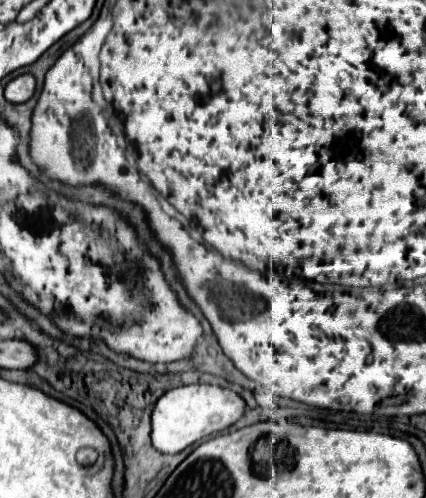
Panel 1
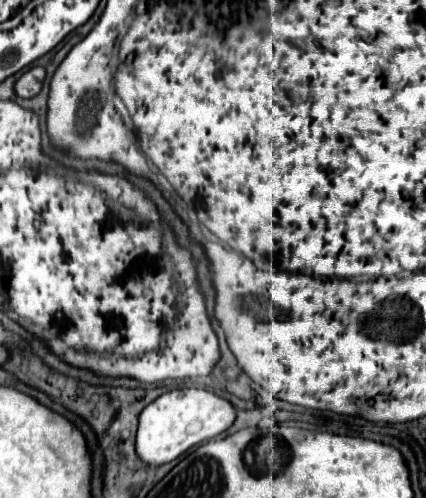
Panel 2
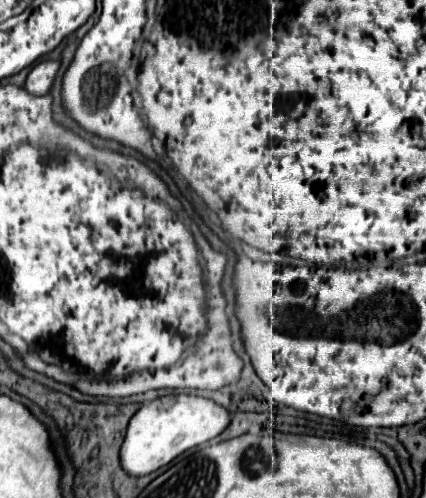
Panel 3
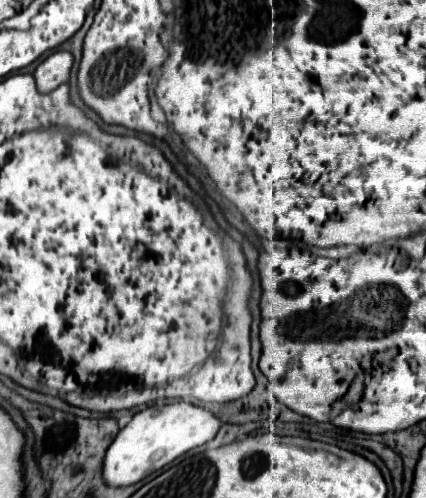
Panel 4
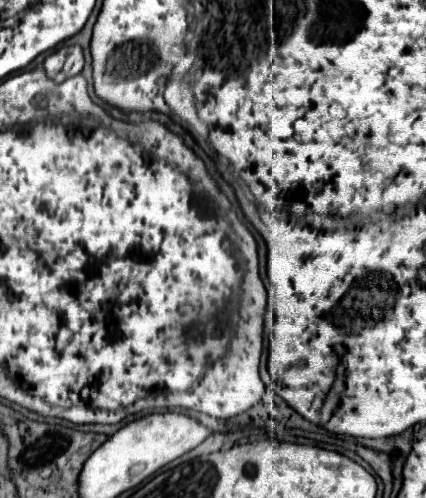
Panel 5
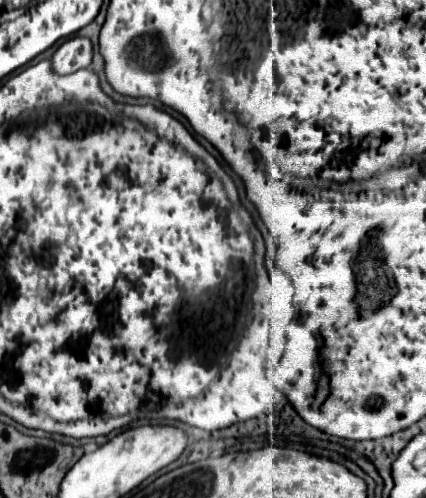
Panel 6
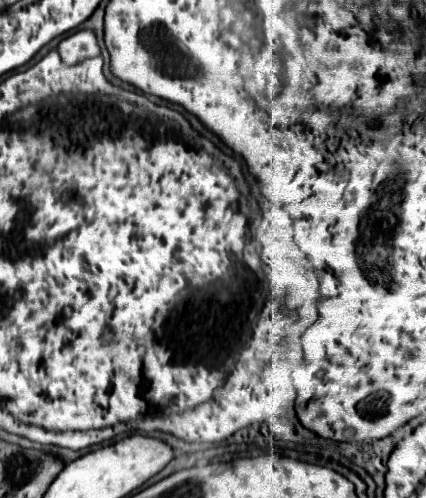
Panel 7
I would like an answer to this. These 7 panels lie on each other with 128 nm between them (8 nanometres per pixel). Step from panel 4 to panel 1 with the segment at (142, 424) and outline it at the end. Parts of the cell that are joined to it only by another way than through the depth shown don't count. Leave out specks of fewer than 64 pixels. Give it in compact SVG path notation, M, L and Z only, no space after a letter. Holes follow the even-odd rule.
M190 384L190 386L178 386L168 390L154 406L152 412L152 444L156 450L164 454L176 454L188 448L190 444L230 428L234 422L242 418L246 412L246 402L236 392L212 386L212 384Z

